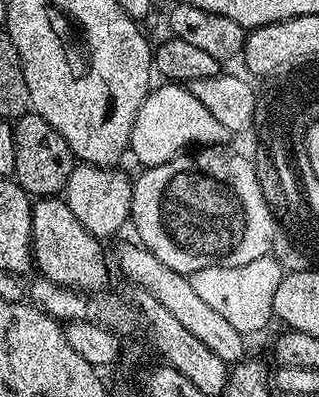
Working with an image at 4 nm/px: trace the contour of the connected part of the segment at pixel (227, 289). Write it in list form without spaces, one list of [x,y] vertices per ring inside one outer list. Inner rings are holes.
[[[270,254],[261,256],[257,261],[249,261],[249,265],[237,265],[236,267],[210,267],[201,269],[190,276],[193,289],[205,302],[233,329],[250,333],[259,331],[267,322],[273,319],[273,293],[277,293],[277,285],[281,285],[285,274],[284,267]]]

